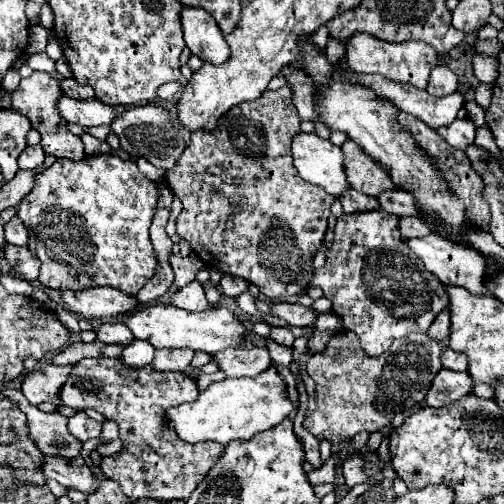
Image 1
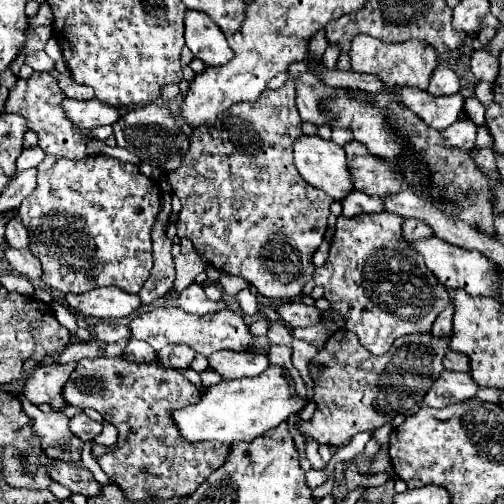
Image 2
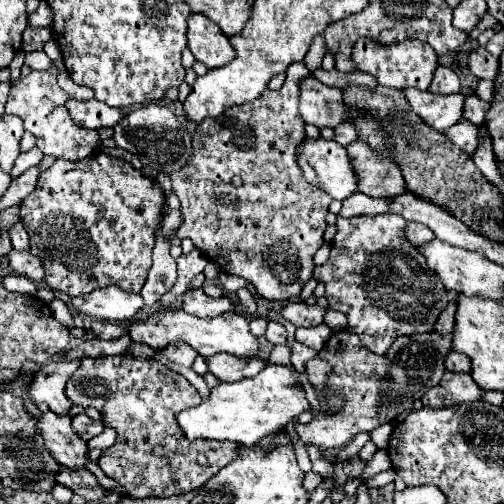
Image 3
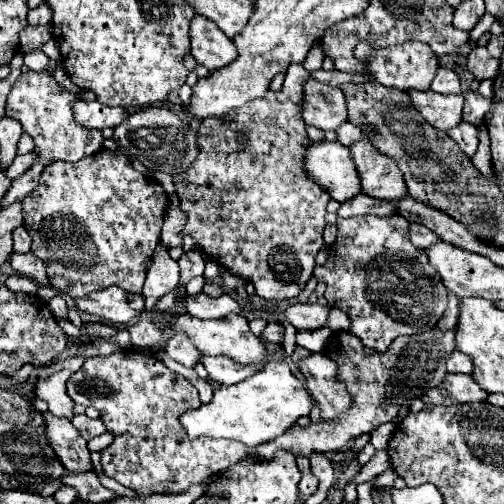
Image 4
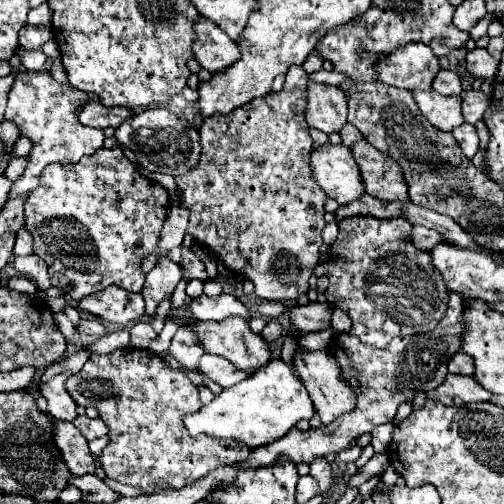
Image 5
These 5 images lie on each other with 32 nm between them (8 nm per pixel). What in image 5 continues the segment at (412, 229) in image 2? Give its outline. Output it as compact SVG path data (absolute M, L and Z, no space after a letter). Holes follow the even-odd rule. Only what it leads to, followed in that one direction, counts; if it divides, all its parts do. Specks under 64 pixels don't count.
M414 226L412 230L412 240L414 244L420 248L420 250L432 250L434 246L438 244L452 244L448 238L444 238L440 232L434 232L430 228L420 228L420 226Z

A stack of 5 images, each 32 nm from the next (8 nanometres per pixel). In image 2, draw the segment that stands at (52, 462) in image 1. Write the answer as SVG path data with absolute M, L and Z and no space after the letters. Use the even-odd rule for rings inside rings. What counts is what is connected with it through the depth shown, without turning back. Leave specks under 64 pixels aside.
M56 462L52 466L52 480L60 482L62 486L70 488L76 494L82 494L86 498L94 498L100 494L100 484L94 480L92 472L80 462L80 464L60 464Z

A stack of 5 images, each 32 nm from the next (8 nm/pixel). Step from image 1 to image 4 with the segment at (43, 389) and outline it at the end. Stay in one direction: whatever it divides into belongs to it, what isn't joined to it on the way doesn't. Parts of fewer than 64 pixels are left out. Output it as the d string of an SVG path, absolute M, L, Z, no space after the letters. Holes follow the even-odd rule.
M72 356L72 358L66 358L64 362L66 364L56 364L54 368L54 374L50 378L40 378L40 382L36 384L36 396L46 400L48 402L48 412L58 416L58 418L68 418L72 420L74 418L74 402L72 398L66 394L66 380L78 372L84 364L84 356Z

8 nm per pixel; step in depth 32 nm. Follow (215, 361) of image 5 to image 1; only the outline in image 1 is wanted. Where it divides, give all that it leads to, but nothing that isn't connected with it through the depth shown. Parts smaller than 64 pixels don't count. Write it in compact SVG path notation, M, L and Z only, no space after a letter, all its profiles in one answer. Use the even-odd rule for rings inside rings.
M248 346L248 348L226 348L214 354L216 364L228 378L242 376L258 376L270 366L268 348L264 346Z

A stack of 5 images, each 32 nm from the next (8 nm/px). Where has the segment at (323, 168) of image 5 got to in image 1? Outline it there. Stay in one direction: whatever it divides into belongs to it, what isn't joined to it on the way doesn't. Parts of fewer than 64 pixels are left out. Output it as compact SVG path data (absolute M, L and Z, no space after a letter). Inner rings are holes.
M302 132L292 140L292 154L294 166L306 182L324 188L336 198L350 188L344 172L344 154L330 140Z

